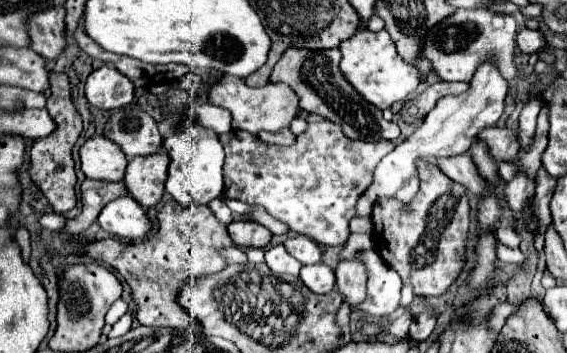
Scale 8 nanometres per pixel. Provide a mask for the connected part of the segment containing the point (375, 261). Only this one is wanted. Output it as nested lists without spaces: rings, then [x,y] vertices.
[[[374,248],[364,250],[358,256],[368,270],[368,296],[360,304],[360,310],[376,318],[388,318],[398,310],[402,280],[394,268],[384,264],[382,256]]]

